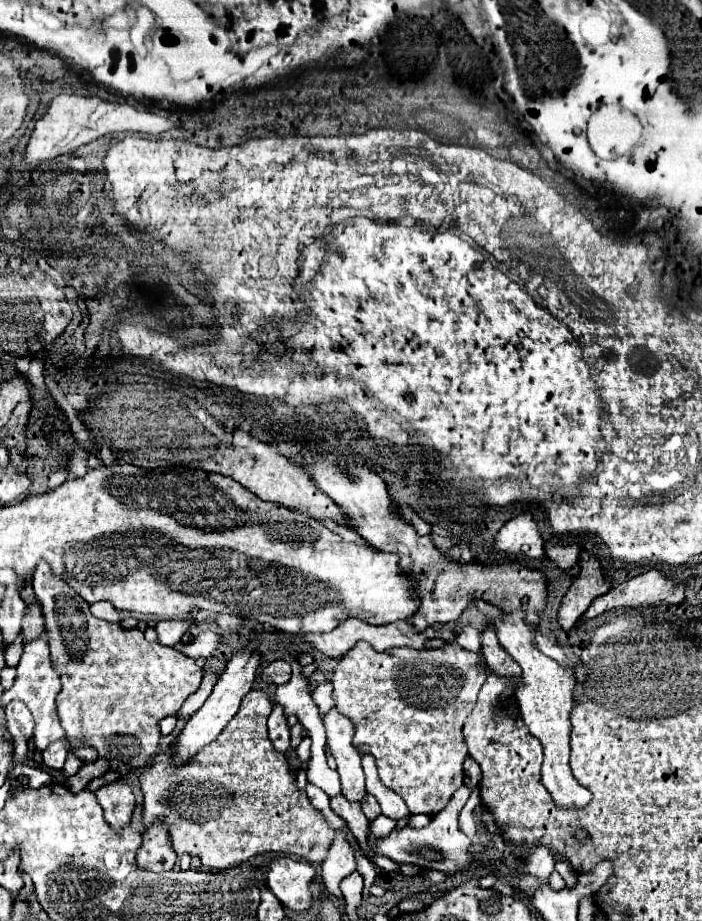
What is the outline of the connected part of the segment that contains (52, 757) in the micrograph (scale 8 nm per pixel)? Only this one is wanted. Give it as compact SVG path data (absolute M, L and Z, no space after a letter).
M65 740L53 742L53 744L43 752L43 764L45 764L47 768L53 768L53 770L61 770L63 764L65 764L65 758L67 758L67 742L65 742Z

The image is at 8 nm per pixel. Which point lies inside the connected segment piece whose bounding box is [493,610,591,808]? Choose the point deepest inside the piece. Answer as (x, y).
(545, 699)

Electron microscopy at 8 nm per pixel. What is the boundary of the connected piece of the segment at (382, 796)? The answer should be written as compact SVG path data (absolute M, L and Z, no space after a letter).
M363 754L363 771L365 774L366 791L373 794L377 798L377 802L381 804L381 810L385 816L401 820L409 816L407 804L403 802L403 798L399 794L395 794L391 788L387 788L377 774L375 758L371 754Z

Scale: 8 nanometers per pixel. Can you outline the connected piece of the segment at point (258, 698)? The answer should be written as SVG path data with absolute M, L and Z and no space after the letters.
M251 690L243 696L239 712L227 728L207 744L187 766L171 766L171 746L161 750L149 764L147 772L139 776L143 792L143 830L149 830L157 820L165 822L171 834L171 848L177 856L189 854L201 858L209 870L225 870L263 854L293 854L301 860L321 864L333 844L335 830L327 824L323 814L313 808L307 794L297 788L295 772L287 754L277 752L267 736L267 718L273 710L269 696L261 690Z

